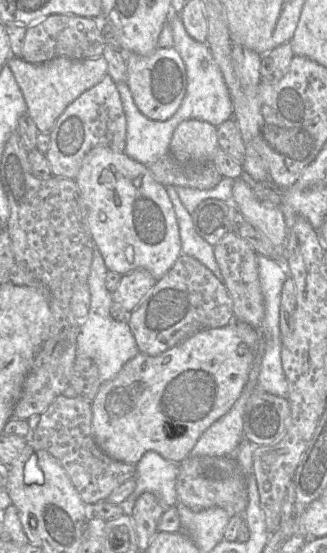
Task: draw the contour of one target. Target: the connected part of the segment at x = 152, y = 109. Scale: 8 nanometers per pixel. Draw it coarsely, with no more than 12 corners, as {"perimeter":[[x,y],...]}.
{"perimeter":[[174,47],[125,52],[138,110],[165,121],[186,90]]}

